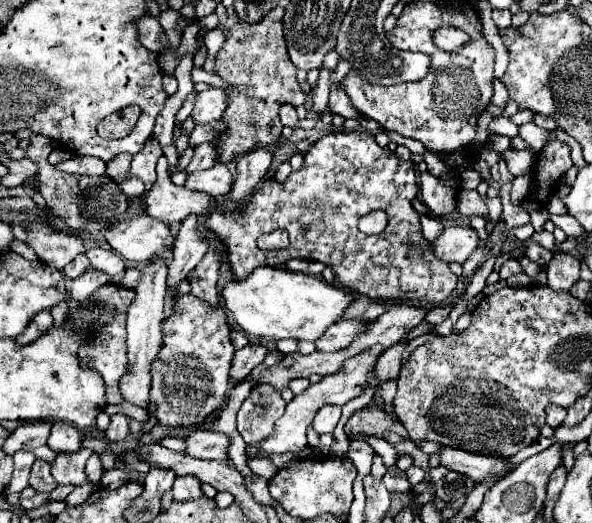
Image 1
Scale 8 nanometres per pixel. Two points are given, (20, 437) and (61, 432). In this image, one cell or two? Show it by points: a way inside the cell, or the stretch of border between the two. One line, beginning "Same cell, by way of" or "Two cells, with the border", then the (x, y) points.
Two cells, with the border (46, 445), (52, 428), (51, 422)

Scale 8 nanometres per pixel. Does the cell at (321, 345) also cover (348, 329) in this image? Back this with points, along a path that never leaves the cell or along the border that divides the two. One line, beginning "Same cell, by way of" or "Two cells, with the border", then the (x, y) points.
Same cell, by way of (334, 341)

